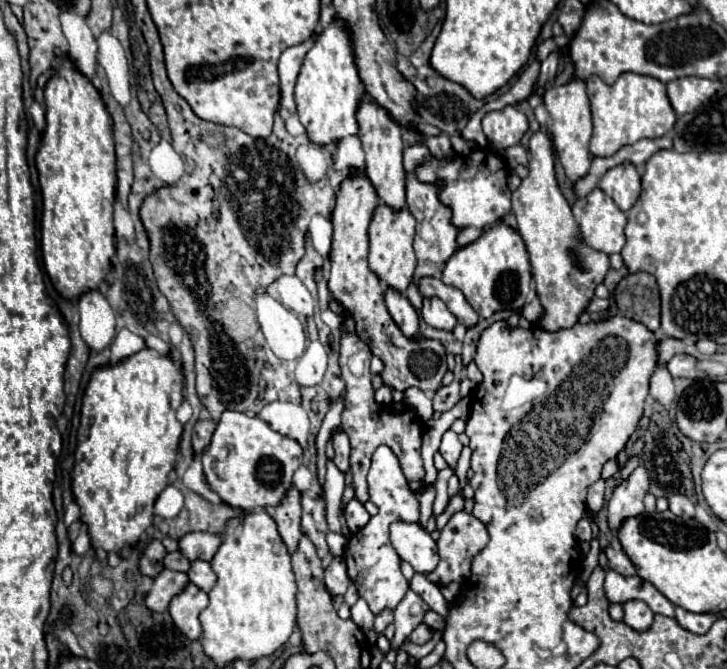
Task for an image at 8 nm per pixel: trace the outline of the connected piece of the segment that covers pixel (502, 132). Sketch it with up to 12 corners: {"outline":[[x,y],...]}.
{"outline":[[517,106],[489,112],[483,134],[497,154],[515,146],[527,128]]}

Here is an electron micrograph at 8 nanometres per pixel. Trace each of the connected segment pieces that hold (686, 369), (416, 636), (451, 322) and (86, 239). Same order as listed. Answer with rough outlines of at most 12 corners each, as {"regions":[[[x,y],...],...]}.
{"regions":[[[673,356],[665,368],[673,378],[705,378],[693,356]],[[427,624],[411,632],[409,640],[413,644],[425,644],[431,640],[433,630]],[[425,298],[421,318],[451,332],[457,318],[439,298]],[[65,60],[35,156],[45,270],[63,298],[115,254],[113,120]]]}

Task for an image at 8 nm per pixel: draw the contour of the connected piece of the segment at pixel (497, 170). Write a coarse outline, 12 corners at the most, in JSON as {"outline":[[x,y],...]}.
{"outline":[[487,150],[433,158],[421,182],[443,180],[439,200],[457,228],[511,212],[507,166]]}

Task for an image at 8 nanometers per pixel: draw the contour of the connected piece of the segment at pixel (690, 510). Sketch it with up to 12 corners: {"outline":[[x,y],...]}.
{"outline":[[681,494],[669,498],[677,516],[695,516],[695,504]]}

